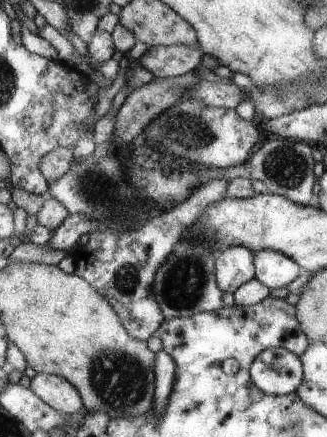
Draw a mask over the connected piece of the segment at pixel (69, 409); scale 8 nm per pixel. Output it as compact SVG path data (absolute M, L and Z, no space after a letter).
M36 373L30 381L30 390L45 403L69 415L84 409L81 395L67 379L55 374Z

